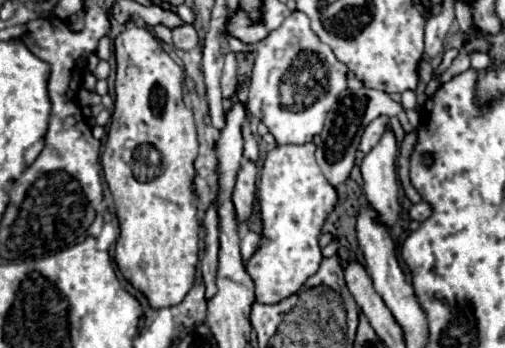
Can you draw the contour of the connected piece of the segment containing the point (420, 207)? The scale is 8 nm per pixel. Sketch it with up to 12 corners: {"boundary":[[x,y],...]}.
{"boundary":[[425,201],[411,205],[409,217],[425,221],[431,207]]}

